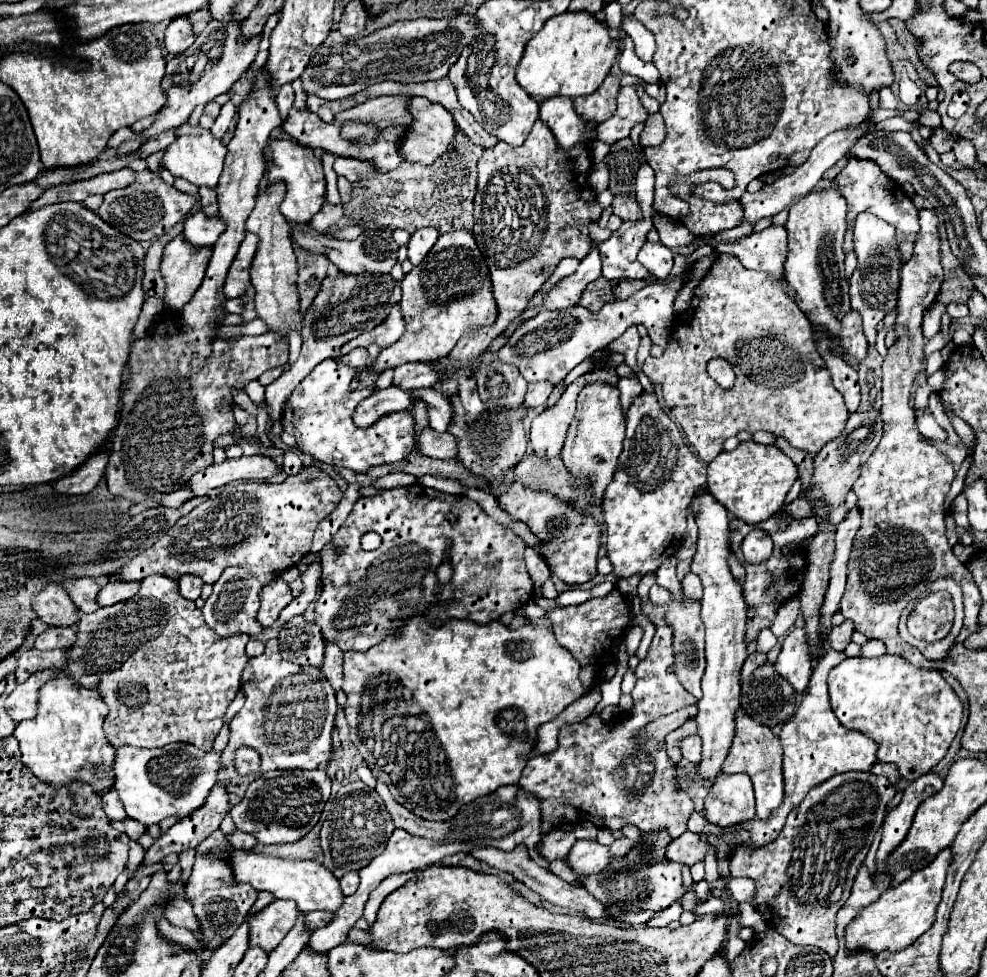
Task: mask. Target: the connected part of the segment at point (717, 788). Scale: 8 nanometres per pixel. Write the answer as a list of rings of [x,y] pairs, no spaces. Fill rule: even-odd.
[[[720,773],[706,795],[704,809],[706,819],[720,827],[732,827],[752,821],[756,813],[750,777],[746,773],[738,775]]]

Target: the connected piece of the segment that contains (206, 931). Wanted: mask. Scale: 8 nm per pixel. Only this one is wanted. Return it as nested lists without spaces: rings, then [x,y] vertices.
[[[216,829],[214,833],[210,833],[206,837],[206,841],[202,841],[196,847],[196,863],[194,863],[192,875],[186,883],[186,899],[192,903],[194,913],[202,927],[198,941],[202,941],[208,949],[216,949],[218,945],[222,945],[236,931],[236,927],[244,921],[246,913],[250,911],[250,907],[256,901],[256,889],[252,889],[252,885],[248,885],[248,883],[236,881],[232,877],[230,861],[212,855],[214,849],[220,849],[220,851],[232,849],[232,845],[226,839],[226,833],[222,829]]]

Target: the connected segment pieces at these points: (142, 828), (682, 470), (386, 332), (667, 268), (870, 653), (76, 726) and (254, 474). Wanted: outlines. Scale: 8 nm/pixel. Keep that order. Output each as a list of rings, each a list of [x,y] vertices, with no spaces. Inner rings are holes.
[[[126,817],[126,819],[122,819],[122,821],[112,821],[112,825],[118,829],[118,831],[122,831],[122,833],[126,833],[130,839],[140,839],[144,833],[146,833],[146,825],[142,825],[140,821],[136,821],[136,819],[130,819],[130,817]]]
[[[638,395],[626,413],[626,437],[624,449],[618,459],[614,481],[608,485],[602,501],[602,515],[606,527],[606,555],[614,565],[614,577],[626,579],[632,575],[650,575],[678,551],[682,535],[686,531],[686,509],[692,501],[692,493],[706,485],[706,463],[700,463],[684,443],[676,423],[664,413],[654,395]]]
[[[394,305],[390,315],[386,317],[386,321],[376,325],[376,329],[368,331],[368,333],[362,333],[356,339],[344,343],[344,353],[348,353],[350,349],[354,349],[358,345],[364,345],[370,353],[370,359],[376,359],[384,347],[392,345],[402,335],[404,335],[404,317],[402,317],[400,307]]]
[[[646,241],[638,253],[638,261],[648,269],[648,273],[652,277],[668,277],[672,271],[674,255],[662,243],[648,243]]]
[[[868,639],[864,645],[862,645],[862,651],[860,655],[864,657],[880,657],[886,653],[886,647],[882,641],[876,641],[876,639]]]
[[[58,673],[54,679],[50,679],[46,685],[42,685],[38,693],[38,715],[32,721],[20,721],[16,725],[14,737],[20,743],[20,753],[24,765],[36,773],[42,781],[48,781],[50,785],[66,785],[68,781],[84,781],[90,783],[96,793],[112,787],[112,763],[114,763],[114,747],[102,733],[102,723],[108,713],[108,707],[104,701],[100,701],[100,693],[96,689],[84,689],[82,685],[76,685],[70,675]]]
[[[254,455],[254,457],[240,457],[240,459],[226,459],[224,463],[214,463],[200,473],[192,475],[188,481],[194,495],[208,495],[210,489],[222,487],[226,483],[246,479],[246,481],[266,481],[268,477],[278,475],[282,469],[272,457]]]

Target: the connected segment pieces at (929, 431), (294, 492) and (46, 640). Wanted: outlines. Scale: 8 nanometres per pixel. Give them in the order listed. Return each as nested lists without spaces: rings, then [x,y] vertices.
[[[926,411],[922,415],[918,413],[918,421],[920,421],[920,433],[924,433],[924,437],[934,439],[934,441],[944,441],[946,439],[946,431],[934,421],[930,411]]]
[[[310,465],[296,475],[288,475],[282,483],[238,483],[216,497],[208,497],[202,505],[192,509],[192,513],[176,521],[176,525],[172,525],[156,545],[136,555],[128,565],[124,565],[124,569],[120,569],[118,575],[126,581],[142,581],[156,573],[170,579],[180,579],[180,575],[192,573],[204,583],[216,583],[226,567],[244,567],[266,585],[310,553],[314,529],[338,507],[344,493],[338,485],[328,485],[326,481],[330,481],[328,475],[320,467]]]
[[[50,627],[48,631],[40,633],[34,641],[34,649],[48,651],[48,649],[70,649],[76,641],[76,631],[72,627]]]

